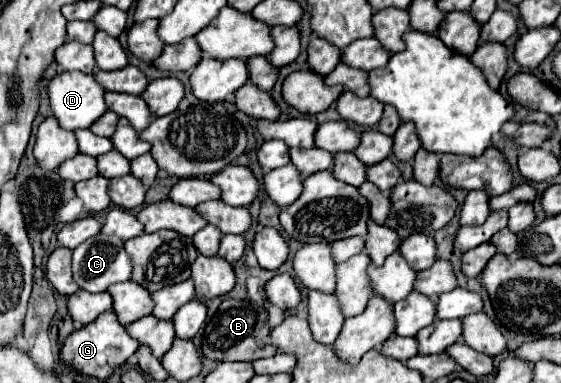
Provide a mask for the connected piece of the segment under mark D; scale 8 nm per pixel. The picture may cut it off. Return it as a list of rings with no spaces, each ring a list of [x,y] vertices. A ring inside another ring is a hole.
[[[61,72],[49,80],[47,86],[49,92],[49,106],[53,116],[57,118],[59,126],[63,130],[79,130],[79,128],[89,128],[105,110],[107,106],[103,104],[105,90],[97,84],[93,74],[83,74],[83,72]]]

